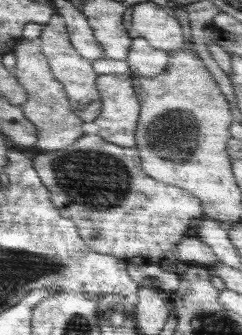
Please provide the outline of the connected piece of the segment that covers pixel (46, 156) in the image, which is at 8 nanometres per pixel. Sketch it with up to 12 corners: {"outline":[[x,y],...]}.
{"outline":[[86,134],[32,157],[98,253],[159,264],[204,214],[136,147]]}

